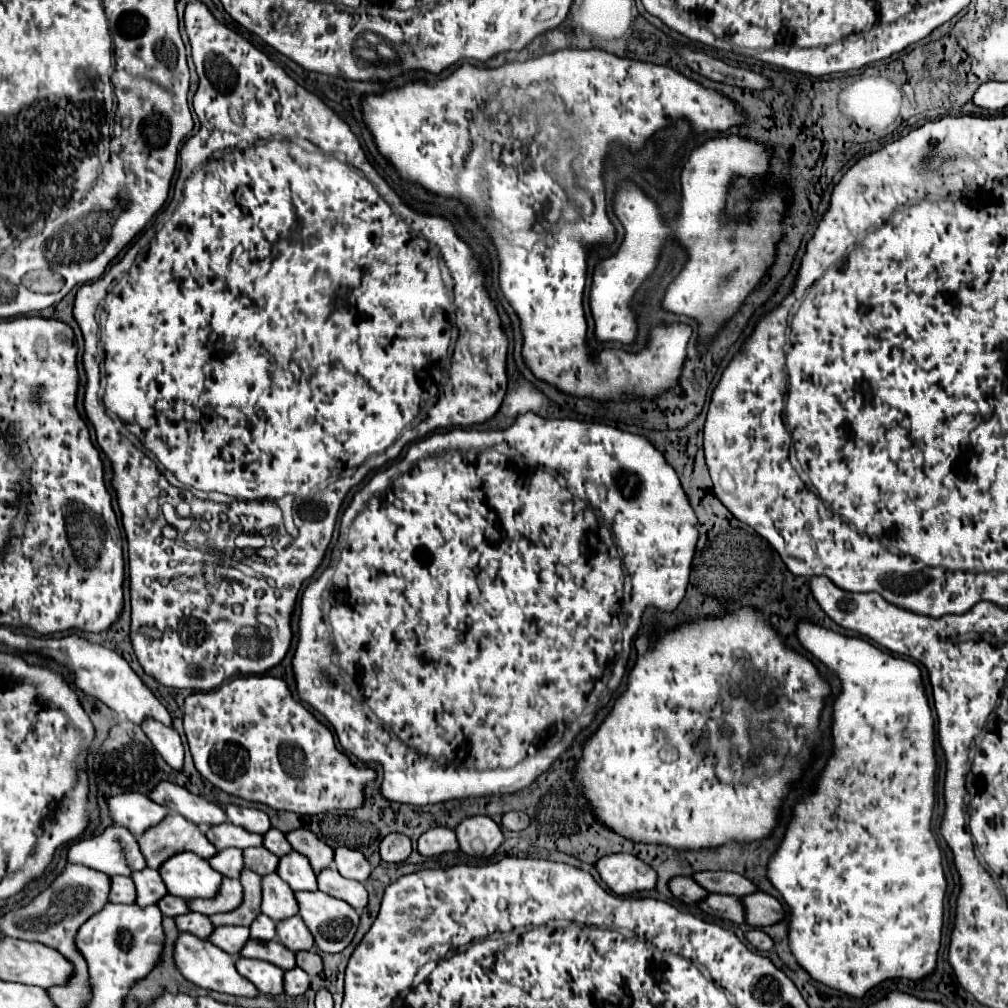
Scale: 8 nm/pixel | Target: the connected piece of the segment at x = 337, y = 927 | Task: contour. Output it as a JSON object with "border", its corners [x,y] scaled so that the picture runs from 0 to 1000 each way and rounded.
{"border":[[[294,884],[294,894],[296,894],[296,906],[298,910],[302,912],[304,920],[308,922],[310,930],[312,930],[312,936],[315,941],[323,943],[323,945],[337,945],[351,930],[353,926],[353,920],[355,920],[355,906],[343,896],[343,894],[335,894],[319,884]]]}

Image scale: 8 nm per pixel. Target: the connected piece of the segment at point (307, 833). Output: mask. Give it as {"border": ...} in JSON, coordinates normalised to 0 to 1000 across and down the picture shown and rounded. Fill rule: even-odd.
{"border":[[[292,822],[284,826],[286,836],[290,838],[292,844],[300,846],[302,850],[306,850],[308,860],[312,862],[312,866],[323,862],[329,856],[329,840],[325,840],[319,832],[315,832],[308,822]]]}

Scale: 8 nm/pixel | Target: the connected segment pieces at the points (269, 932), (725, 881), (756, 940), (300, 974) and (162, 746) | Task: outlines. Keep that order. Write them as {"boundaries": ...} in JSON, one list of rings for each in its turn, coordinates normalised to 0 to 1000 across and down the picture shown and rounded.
{"boundaries":[[[[256,908],[256,912],[252,912],[252,916],[248,918],[248,930],[250,932],[258,932],[258,934],[268,934],[274,930],[274,916],[264,910],[264,908]]],[[[694,864],[692,868],[687,868],[687,872],[702,886],[736,890],[750,884],[750,880],[740,870],[726,864]]],[[[746,922],[740,926],[740,932],[752,941],[752,943],[764,943],[766,941],[766,932],[756,924],[756,922]]],[[[298,959],[292,963],[282,963],[282,985],[284,987],[300,987],[308,977],[308,967],[304,967]]],[[[143,713],[139,721],[145,727],[145,731],[151,735],[155,745],[161,749],[161,753],[171,763],[179,765],[183,755],[183,741],[177,725],[173,721],[165,721],[163,717],[157,717],[155,713]]]]}

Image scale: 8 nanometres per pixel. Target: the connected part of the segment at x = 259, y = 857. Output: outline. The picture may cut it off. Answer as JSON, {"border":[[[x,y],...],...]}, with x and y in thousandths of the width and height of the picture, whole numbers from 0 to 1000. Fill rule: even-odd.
{"border":[[[246,840],[244,844],[240,844],[244,862],[250,862],[256,868],[266,868],[272,866],[276,860],[276,850],[268,844],[264,844],[262,840]]]}

